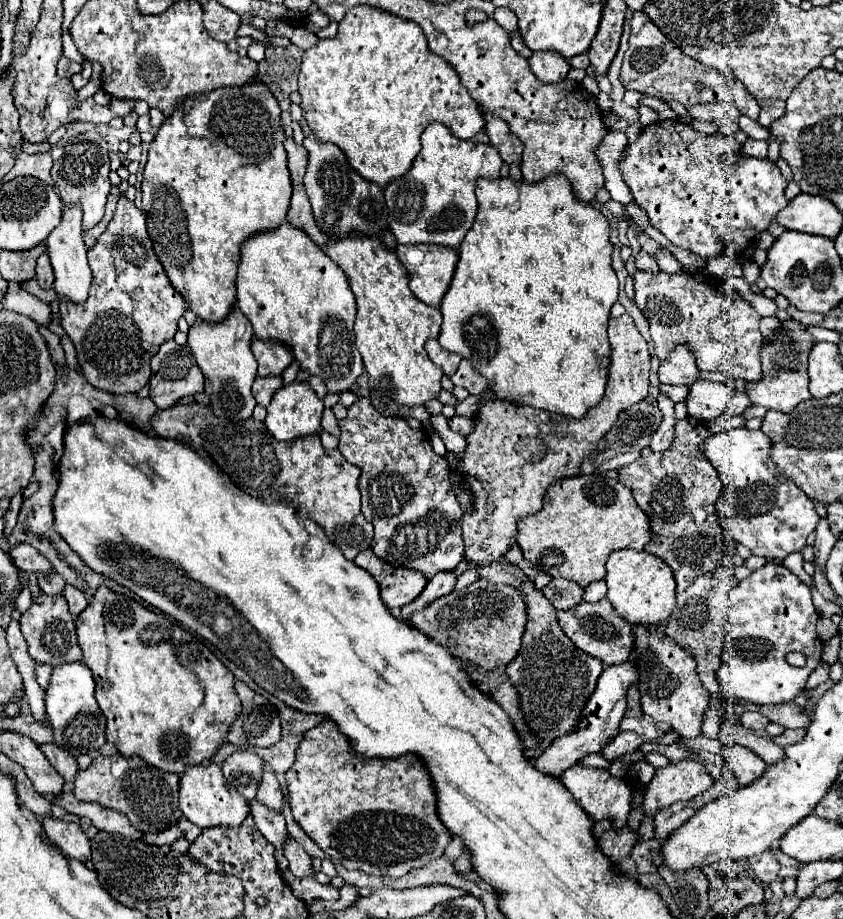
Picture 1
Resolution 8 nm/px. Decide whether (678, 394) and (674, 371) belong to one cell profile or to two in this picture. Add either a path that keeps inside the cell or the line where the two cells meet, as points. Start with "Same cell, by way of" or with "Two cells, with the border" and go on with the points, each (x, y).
Two cells, with the border (660, 383), (673, 386), (683, 385), (690, 387)

